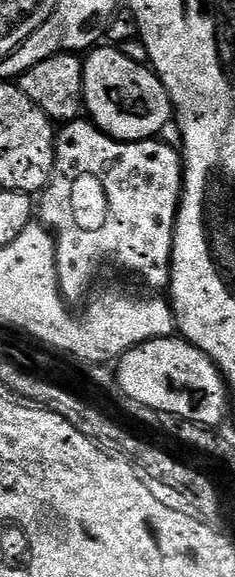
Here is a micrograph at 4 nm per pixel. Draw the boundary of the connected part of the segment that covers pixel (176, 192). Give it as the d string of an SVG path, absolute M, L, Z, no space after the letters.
M79 116L73 122L65 123L57 131L54 139L54 171L50 173L50 182L46 185L45 190L41 191L36 210L46 229L54 235L54 263L58 273L58 286L67 301L73 302L78 296L78 290L86 290L93 284L98 269L105 262L111 262L112 265L119 266L120 269L127 270L130 274L135 274L144 285L154 289L151 291L162 292L169 287L170 257L174 247L174 225L178 219L178 205L182 199L182 156L175 147L173 150L168 143L162 141L145 138L143 142L122 142L118 138L113 138L111 134L104 133L96 123L90 121L86 116Z

